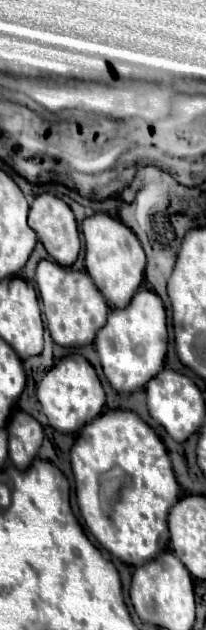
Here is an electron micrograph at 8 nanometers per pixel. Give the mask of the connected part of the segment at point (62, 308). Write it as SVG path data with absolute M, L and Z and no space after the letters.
M41 260L37 266L37 286L43 302L43 312L47 316L47 326L51 338L59 346L85 346L97 336L97 330L105 326L109 306L89 274L63 268L51 260Z

